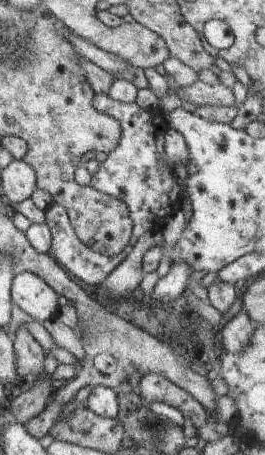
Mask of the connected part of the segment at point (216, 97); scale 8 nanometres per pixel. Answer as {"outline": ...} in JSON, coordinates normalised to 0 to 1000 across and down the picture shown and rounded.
{"outline":[[[747,176],[709,191],[675,189],[672,196],[642,202],[660,202],[687,222],[713,222],[736,233],[887,231],[875,198],[834,180],[815,187],[792,187]]]}

